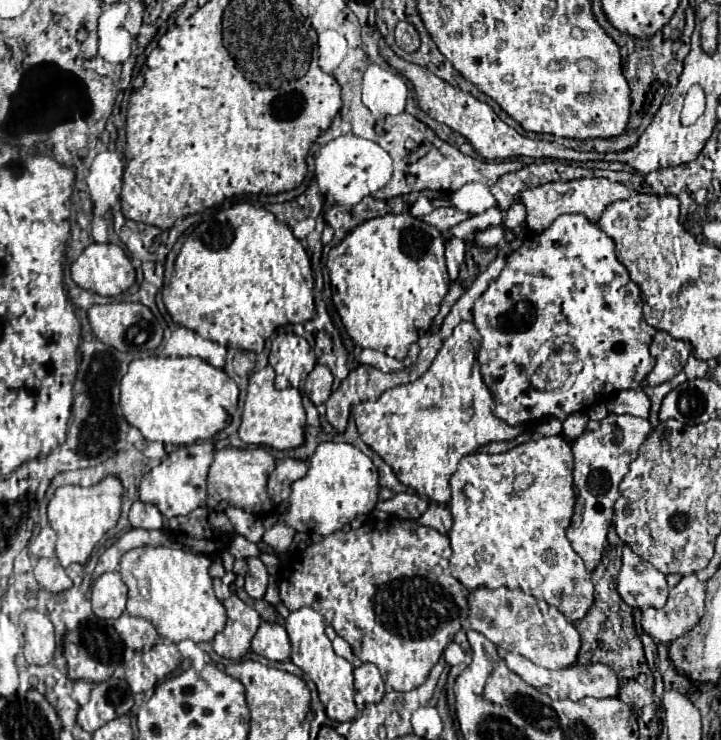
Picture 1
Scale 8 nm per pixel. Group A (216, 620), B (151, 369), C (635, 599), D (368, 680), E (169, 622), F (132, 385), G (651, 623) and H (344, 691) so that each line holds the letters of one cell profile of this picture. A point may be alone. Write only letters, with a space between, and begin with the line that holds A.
A E
B F
C
D
G
H

